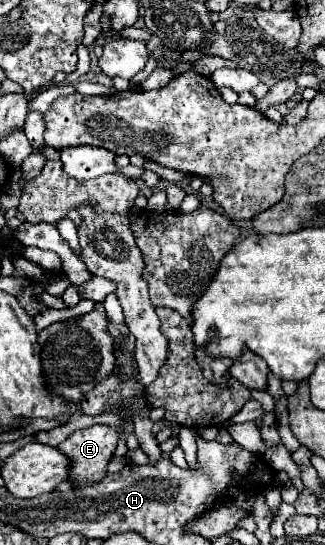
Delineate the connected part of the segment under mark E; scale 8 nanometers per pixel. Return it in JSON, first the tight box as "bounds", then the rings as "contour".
{"bounds":[57,425,117,487],"contour":[[[93,425],[89,429],[77,429],[63,443],[57,445],[71,461],[69,481],[75,487],[85,483],[97,483],[105,477],[107,465],[113,459],[117,447],[117,431],[109,425]]]}

